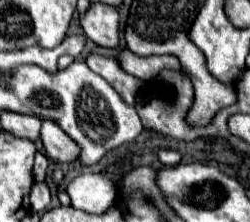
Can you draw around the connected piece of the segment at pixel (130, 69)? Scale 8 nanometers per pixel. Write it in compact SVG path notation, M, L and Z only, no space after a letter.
M127 49L117 51L117 61L127 73L131 73L143 81L157 77L163 69L179 69L177 57L171 57L171 55L141 57L141 55L135 55L133 51L127 51Z

